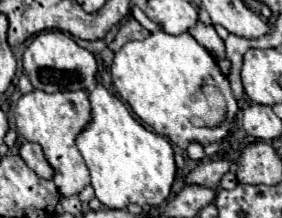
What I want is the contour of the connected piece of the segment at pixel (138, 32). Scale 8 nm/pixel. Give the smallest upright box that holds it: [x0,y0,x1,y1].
[108,18,150,52]

